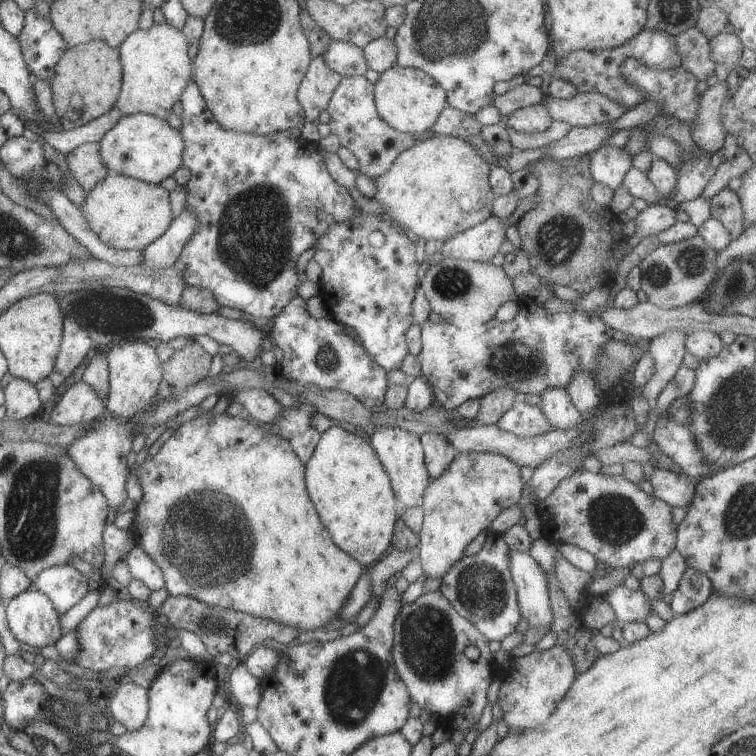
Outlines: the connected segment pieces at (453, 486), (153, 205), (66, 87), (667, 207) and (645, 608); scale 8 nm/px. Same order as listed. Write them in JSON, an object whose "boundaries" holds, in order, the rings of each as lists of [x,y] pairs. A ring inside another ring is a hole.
{"boundaries":[[[[460,452],[446,472],[432,478],[422,503],[424,518],[419,532],[420,562],[423,574],[442,578],[464,557],[464,548],[503,510],[520,504],[524,495],[520,467],[504,455]]],[[[109,172],[108,176],[87,193],[80,212],[90,224],[90,230],[100,240],[117,249],[142,251],[170,226],[172,206],[170,193],[160,184],[152,184],[132,177]]],[[[94,40],[69,48],[56,65],[52,80],[53,105],[65,131],[89,123],[116,106],[123,81],[123,66],[119,48],[112,48],[102,40]]],[[[660,202],[648,205],[636,216],[635,234],[641,239],[659,235],[676,224],[677,207],[670,203]]],[[[625,585],[610,589],[603,599],[612,605],[617,620],[623,623],[645,622],[646,616],[653,611],[648,597],[642,592],[632,590]]]]}

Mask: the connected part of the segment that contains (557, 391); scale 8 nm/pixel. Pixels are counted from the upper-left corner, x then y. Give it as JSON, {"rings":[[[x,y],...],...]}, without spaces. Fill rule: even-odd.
{"rings":[[[546,388],[540,395],[540,407],[553,429],[570,430],[583,422],[584,417],[572,404],[566,388]]]}

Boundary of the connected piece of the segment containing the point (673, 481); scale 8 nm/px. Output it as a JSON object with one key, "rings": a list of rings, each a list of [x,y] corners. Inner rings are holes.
{"rings":[[[655,469],[650,482],[654,489],[654,496],[667,502],[670,506],[688,508],[696,494],[696,483],[684,472],[676,473],[671,470]]]}

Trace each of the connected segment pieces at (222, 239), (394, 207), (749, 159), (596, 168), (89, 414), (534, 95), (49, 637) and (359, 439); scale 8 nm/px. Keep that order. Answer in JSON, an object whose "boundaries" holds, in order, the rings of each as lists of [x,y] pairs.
{"boundaries":[[[[193,80],[186,86],[186,90],[182,92],[181,103],[183,106],[182,112],[182,138],[184,138],[183,160],[184,166],[191,172],[190,180],[185,185],[188,188],[188,196],[186,196],[186,205],[184,210],[188,208],[190,212],[196,214],[198,218],[198,228],[196,232],[190,236],[190,240],[186,242],[186,246],[182,248],[180,256],[174,265],[174,268],[180,272],[182,280],[184,280],[185,286],[200,287],[210,290],[214,294],[214,298],[218,300],[218,304],[221,306],[228,306],[234,310],[240,310],[248,316],[252,316],[253,322],[262,324],[264,320],[270,320],[270,318],[276,318],[279,312],[293,299],[298,296],[298,276],[296,262],[302,254],[306,252],[308,248],[312,248],[316,244],[316,240],[336,222],[348,222],[356,216],[358,212],[358,206],[352,198],[350,191],[340,184],[336,184],[332,175],[328,172],[324,160],[324,151],[318,142],[310,142],[303,139],[302,136],[292,136],[286,131],[273,132],[268,136],[262,136],[257,134],[246,134],[246,132],[234,132],[234,130],[224,130],[214,114],[210,112],[206,101],[202,96],[202,93],[198,90],[198,85]]],[[[435,134],[429,139],[417,141],[412,148],[400,152],[390,170],[374,181],[375,198],[383,207],[382,212],[396,220],[406,232],[411,231],[424,240],[441,240],[446,242],[453,236],[488,220],[493,215],[494,191],[490,186],[491,165],[480,152],[465,139]]],[[[738,146],[736,154],[722,163],[719,173],[710,180],[710,184],[704,188],[701,196],[708,199],[716,196],[722,188],[728,187],[731,178],[738,178],[744,172],[748,172],[752,168],[754,161],[754,156],[750,156],[746,150],[742,150]]],[[[604,145],[590,156],[595,182],[610,186],[614,191],[623,184],[626,173],[633,167],[633,156],[625,147]]],[[[82,380],[62,389],[56,397],[57,404],[49,421],[60,426],[90,423],[107,411],[107,398],[100,398],[96,390]]],[[[522,83],[519,86],[512,87],[504,95],[496,95],[492,104],[496,106],[498,112],[504,117],[526,106],[540,104],[545,97],[546,95],[542,93],[540,87]]],[[[32,587],[8,601],[7,621],[22,643],[42,648],[52,646],[62,636],[61,614],[44,592]]],[[[338,426],[330,427],[323,432],[314,454],[305,464],[305,482],[310,500],[338,548],[353,556],[364,568],[376,564],[388,550],[391,550],[394,527],[402,507],[396,498],[386,469],[365,435],[355,435]]]]}

